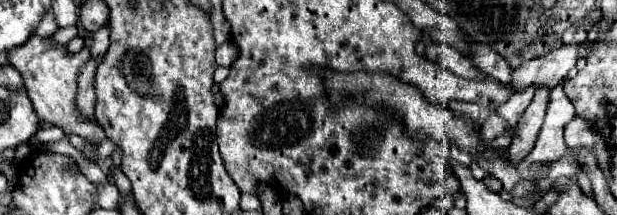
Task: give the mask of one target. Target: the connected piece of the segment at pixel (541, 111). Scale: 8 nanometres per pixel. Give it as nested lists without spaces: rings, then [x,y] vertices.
[[[542,87],[534,93],[532,103],[528,105],[528,109],[522,113],[520,121],[516,123],[516,135],[512,137],[512,143],[506,151],[506,157],[510,163],[520,163],[534,147],[538,131],[542,127],[544,115],[546,115],[546,107],[548,107],[548,99],[550,99],[550,87]]]

